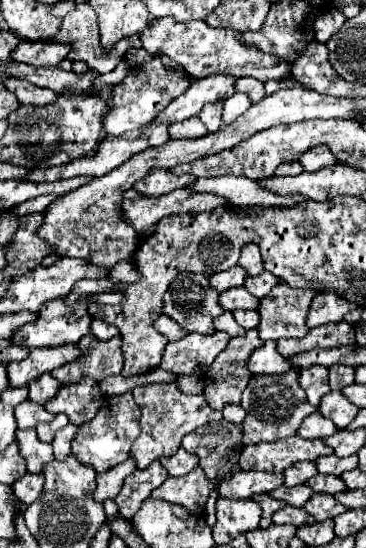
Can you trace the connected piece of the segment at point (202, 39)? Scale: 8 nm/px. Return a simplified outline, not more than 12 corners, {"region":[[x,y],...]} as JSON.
{"region":[[155,18],[143,48],[191,78],[283,80],[287,62],[241,46],[237,30]]}

